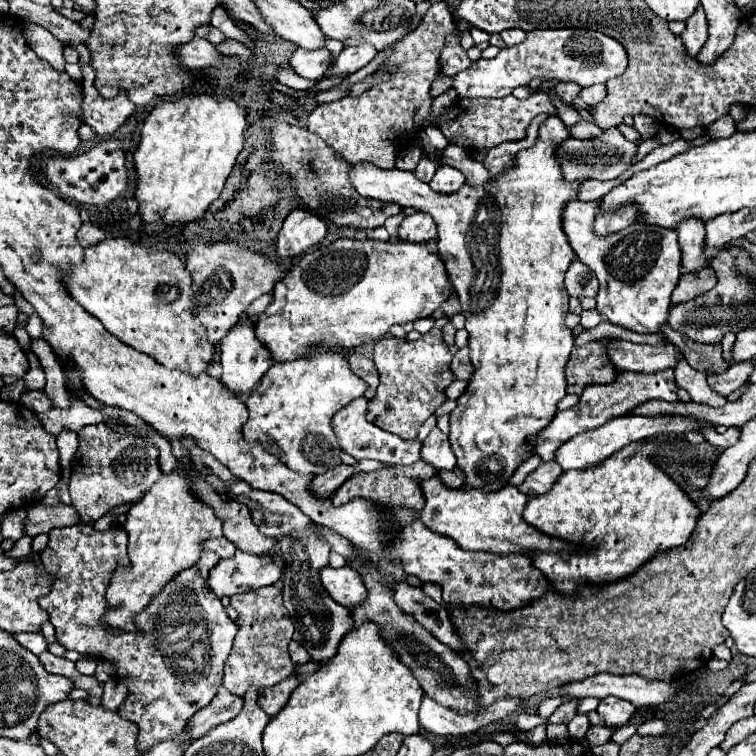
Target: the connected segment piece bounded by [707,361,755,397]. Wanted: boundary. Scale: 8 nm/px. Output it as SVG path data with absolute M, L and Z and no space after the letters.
M753 361L735 363L727 371L723 371L723 373L709 373L707 375L707 383L709 383L709 387L715 393L727 397L735 389L739 389L743 383L747 383L747 379L753 373L753 369L755 369L755 363Z

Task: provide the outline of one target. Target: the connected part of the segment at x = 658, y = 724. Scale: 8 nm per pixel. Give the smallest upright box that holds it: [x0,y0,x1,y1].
[637,719,667,736]

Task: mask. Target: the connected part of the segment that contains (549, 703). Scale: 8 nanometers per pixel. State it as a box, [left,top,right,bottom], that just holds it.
[538,696,563,719]

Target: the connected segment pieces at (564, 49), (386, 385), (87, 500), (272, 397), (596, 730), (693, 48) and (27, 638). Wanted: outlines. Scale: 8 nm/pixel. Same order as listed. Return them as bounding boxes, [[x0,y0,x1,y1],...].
[[453,29,627,97],[367,327,455,439],[69,423,159,523],[243,345,367,475],[585,725,611,745],[681,7,707,57],[13,633,47,655]]

